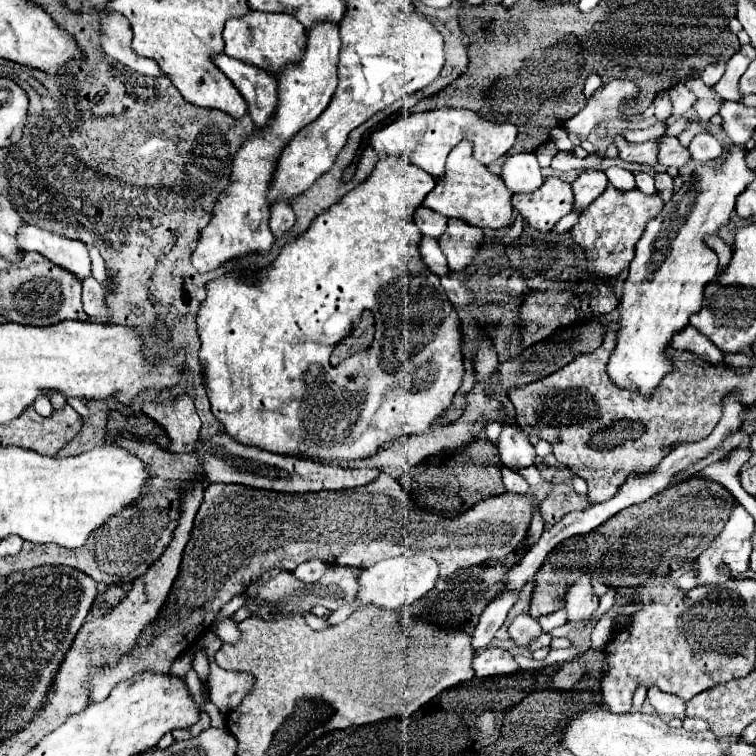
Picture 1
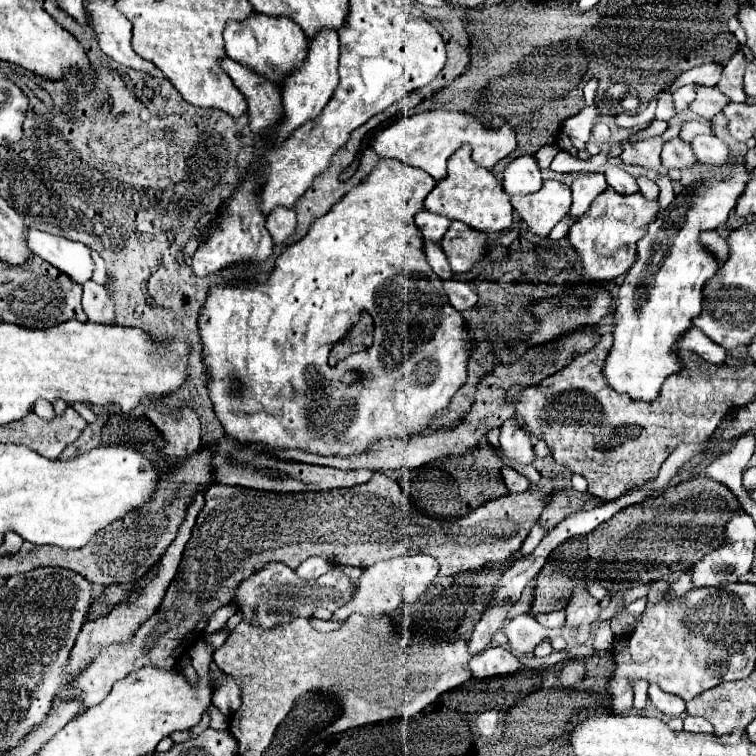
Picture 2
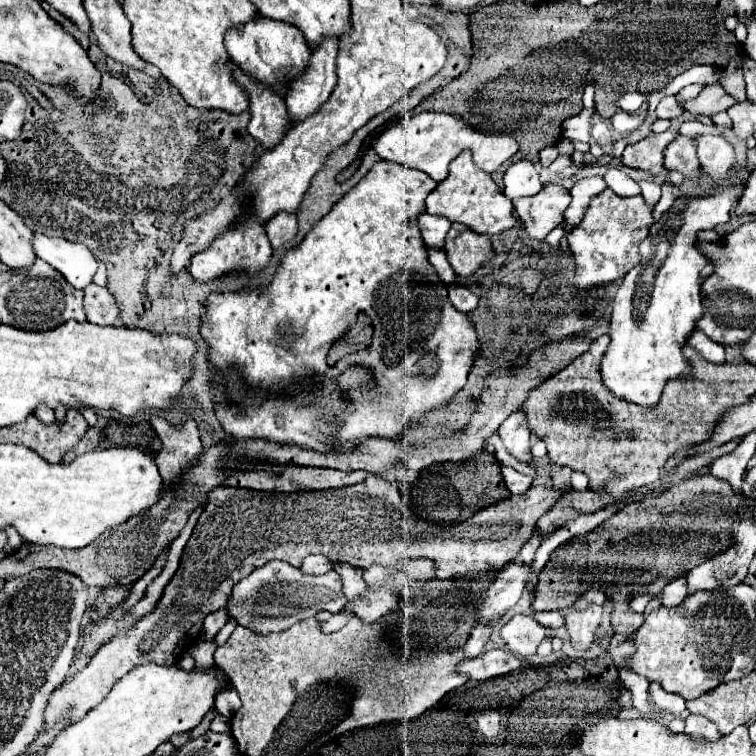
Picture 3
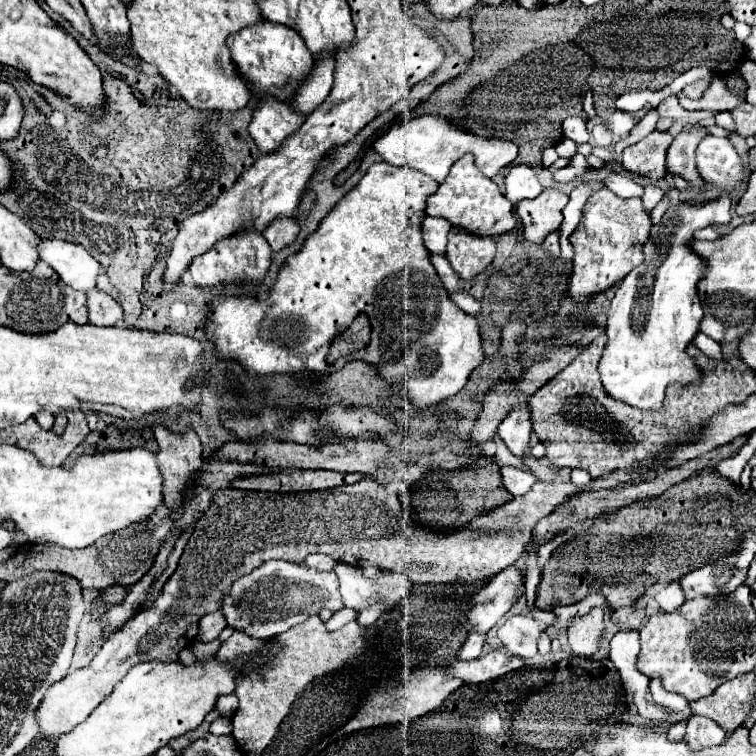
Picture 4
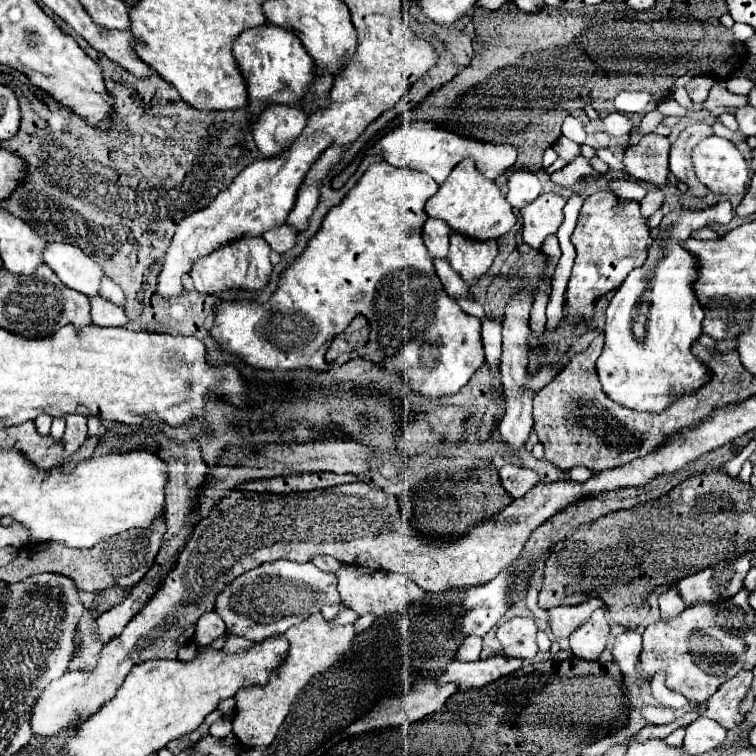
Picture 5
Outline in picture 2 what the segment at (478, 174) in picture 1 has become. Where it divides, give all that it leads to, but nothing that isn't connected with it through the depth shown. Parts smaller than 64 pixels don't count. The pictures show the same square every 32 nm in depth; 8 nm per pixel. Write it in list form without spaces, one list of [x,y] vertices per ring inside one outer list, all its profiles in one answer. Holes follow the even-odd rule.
[[[460,146],[450,156],[448,174],[426,196],[424,208],[436,214],[442,214],[450,220],[460,220],[482,232],[500,232],[500,230],[508,230],[514,224],[514,216],[512,216],[514,210],[502,182],[498,182],[490,170],[482,170],[482,166],[478,166],[472,160],[468,146]]]

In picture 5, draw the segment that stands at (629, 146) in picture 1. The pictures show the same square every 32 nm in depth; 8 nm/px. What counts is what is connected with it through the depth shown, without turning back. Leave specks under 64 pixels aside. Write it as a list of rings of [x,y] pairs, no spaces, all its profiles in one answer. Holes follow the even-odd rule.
[[[646,134],[636,146],[626,148],[624,166],[638,180],[650,184],[664,184],[668,180],[668,152],[670,136]]]

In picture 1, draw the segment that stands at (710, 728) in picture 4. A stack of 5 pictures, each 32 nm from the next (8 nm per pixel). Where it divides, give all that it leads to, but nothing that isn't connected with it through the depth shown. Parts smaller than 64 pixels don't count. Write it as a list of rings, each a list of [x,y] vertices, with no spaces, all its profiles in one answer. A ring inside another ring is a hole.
[[[686,717],[683,721],[683,728],[686,728],[687,731],[699,732],[709,730],[709,725],[700,718]]]

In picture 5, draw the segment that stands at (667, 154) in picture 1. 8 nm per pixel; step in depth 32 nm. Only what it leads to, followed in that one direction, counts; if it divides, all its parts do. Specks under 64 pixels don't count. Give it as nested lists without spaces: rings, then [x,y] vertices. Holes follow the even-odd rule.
[[[692,124],[692,126],[688,126],[678,138],[676,138],[676,142],[672,144],[672,148],[670,148],[670,172],[678,178],[678,180],[682,180],[682,182],[686,182],[688,184],[688,192],[690,194],[694,194],[694,196],[704,196],[708,190],[706,190],[706,186],[702,186],[702,184],[698,184],[696,182],[696,178],[694,178],[694,170],[692,170],[692,162],[690,162],[690,150],[702,140],[702,138],[706,138],[706,136],[710,136],[712,134],[712,130],[710,130],[710,126],[706,126],[706,124]]]

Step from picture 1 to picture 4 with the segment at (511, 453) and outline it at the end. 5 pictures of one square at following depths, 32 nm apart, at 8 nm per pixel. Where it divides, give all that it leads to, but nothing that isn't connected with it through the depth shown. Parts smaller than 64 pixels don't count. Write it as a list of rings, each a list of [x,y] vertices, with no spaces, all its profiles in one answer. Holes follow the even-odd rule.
[[[522,404],[520,408],[514,408],[498,426],[498,436],[504,440],[504,444],[508,446],[508,450],[518,456],[518,458],[526,458],[526,452],[530,450],[528,440],[530,440],[530,410],[528,404]]]

